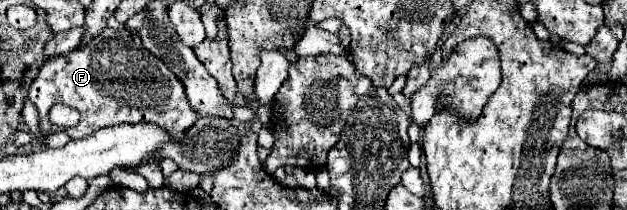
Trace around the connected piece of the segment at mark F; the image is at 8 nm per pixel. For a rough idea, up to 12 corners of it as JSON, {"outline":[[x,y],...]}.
{"outline":[[105,28],[45,62],[29,100],[81,140],[123,122],[179,140],[197,122],[179,78],[137,34]]}

